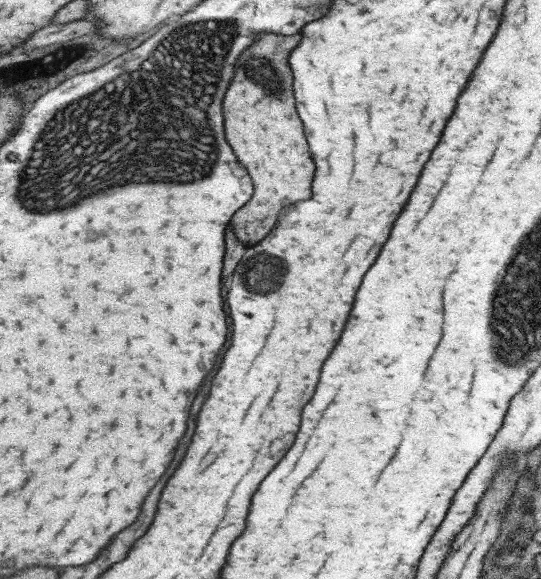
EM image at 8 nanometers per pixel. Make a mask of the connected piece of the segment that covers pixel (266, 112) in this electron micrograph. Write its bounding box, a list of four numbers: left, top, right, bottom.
[227,33,315,247]

